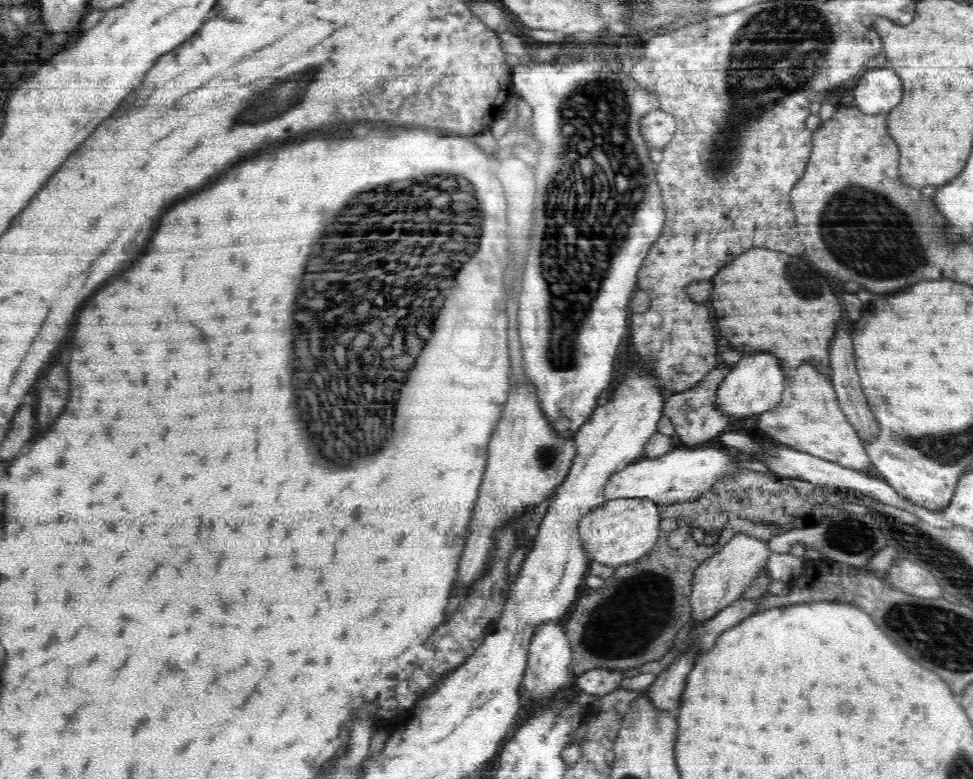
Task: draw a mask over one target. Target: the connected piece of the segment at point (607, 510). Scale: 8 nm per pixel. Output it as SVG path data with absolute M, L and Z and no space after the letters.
M614 499L607 500L593 508L582 518L579 535L583 549L589 560L601 562L606 566L630 564L656 546L662 518L657 502L650 499Z

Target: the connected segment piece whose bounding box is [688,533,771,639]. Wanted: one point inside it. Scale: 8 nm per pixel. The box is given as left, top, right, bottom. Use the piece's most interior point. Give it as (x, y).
(719, 581)

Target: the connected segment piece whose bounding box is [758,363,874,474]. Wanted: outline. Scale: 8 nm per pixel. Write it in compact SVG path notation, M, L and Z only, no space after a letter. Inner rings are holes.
M802 363L788 375L788 379L780 404L760 416L760 430L770 434L777 444L828 460L843 468L874 474L862 440L842 412L830 377L820 373L810 363Z

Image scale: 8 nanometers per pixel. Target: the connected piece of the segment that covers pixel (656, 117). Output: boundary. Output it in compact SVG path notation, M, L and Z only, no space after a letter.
M658 110L650 116L646 116L642 122L642 136L652 148L663 148L672 140L676 131L676 120L672 115Z

